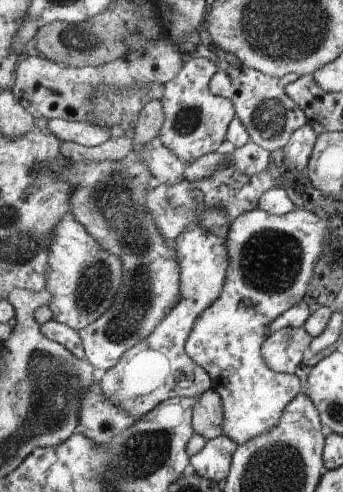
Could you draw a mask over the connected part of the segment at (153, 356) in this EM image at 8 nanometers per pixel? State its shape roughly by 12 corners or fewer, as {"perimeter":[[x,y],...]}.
{"perimeter":[[198,216],[175,241],[181,302],[99,380],[136,419],[211,375],[187,354],[228,281],[228,240]]}

